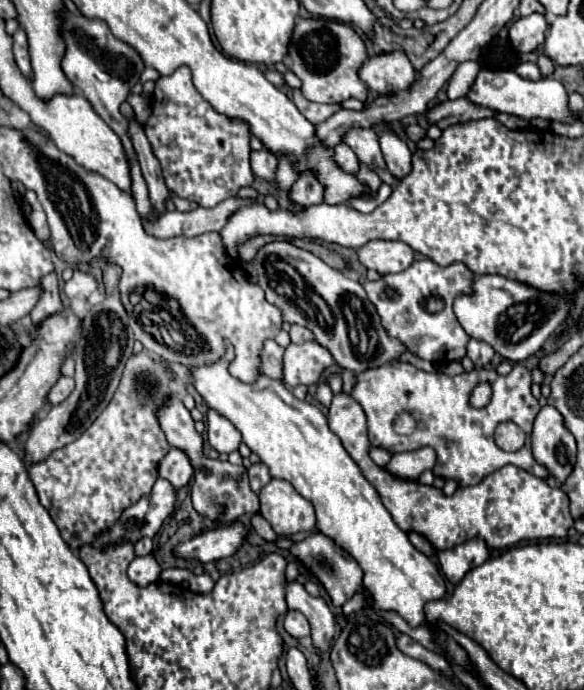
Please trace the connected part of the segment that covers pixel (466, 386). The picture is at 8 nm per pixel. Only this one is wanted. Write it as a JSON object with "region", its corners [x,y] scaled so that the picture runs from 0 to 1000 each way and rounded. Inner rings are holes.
{"region":[[[673,526],[611,541],[611,558],[601,572],[615,581],[628,601],[635,645],[656,648],[670,657],[741,648],[748,657],[741,688],[759,691],[762,697],[779,694],[786,706],[803,706],[865,674],[892,677],[930,697],[943,691],[937,677],[926,677],[909,657],[909,619],[916,601],[923,599],[923,581],[909,572],[909,555],[909,538],[892,526],[878,529],[872,543],[851,543],[844,535],[810,535],[807,541],[789,541],[779,546],[728,541],[700,526]],[[820,552],[841,555],[844,575],[827,593],[810,593],[803,587],[803,572],[810,558]],[[680,596],[697,596],[714,607],[714,622],[707,630],[676,630],[670,613]],[[858,610],[878,610],[906,630],[896,651],[865,657],[848,645],[844,625]]]}

